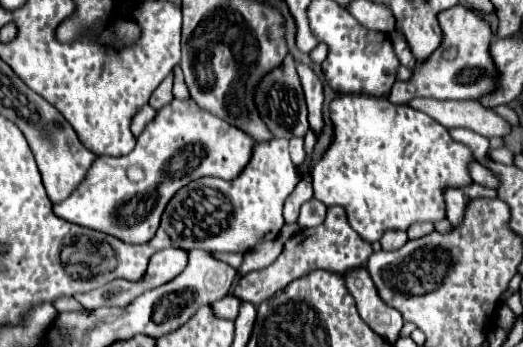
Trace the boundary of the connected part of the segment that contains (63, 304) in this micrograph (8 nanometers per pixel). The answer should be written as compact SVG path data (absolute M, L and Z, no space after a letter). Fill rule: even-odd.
M66 297L66 299L56 299L54 301L54 307L58 309L58 313L68 313L68 311L78 311L78 313L84 313L86 309L74 299L74 297Z

